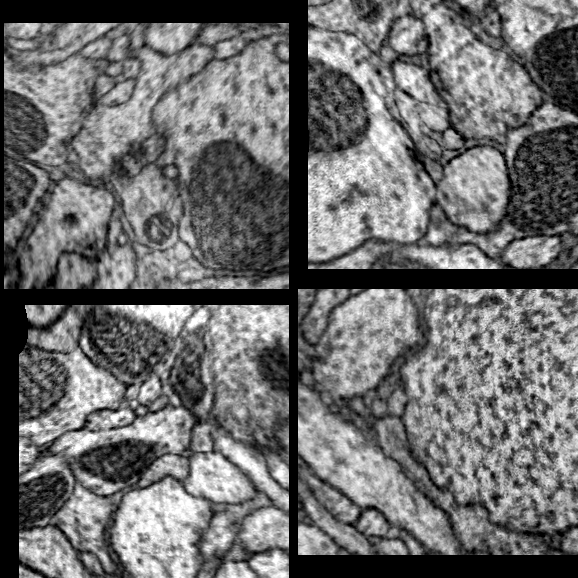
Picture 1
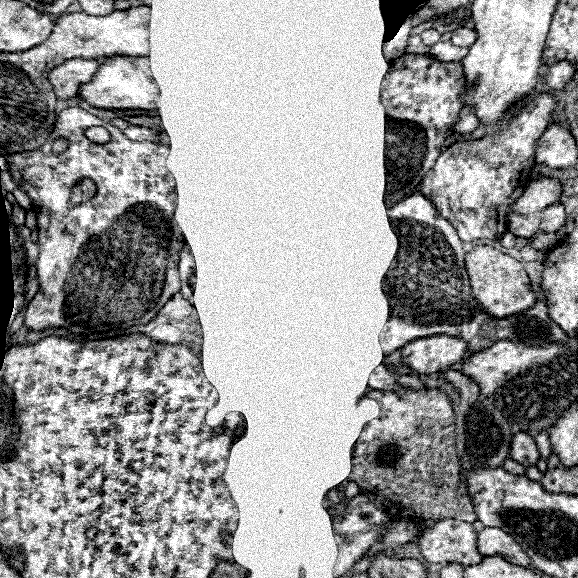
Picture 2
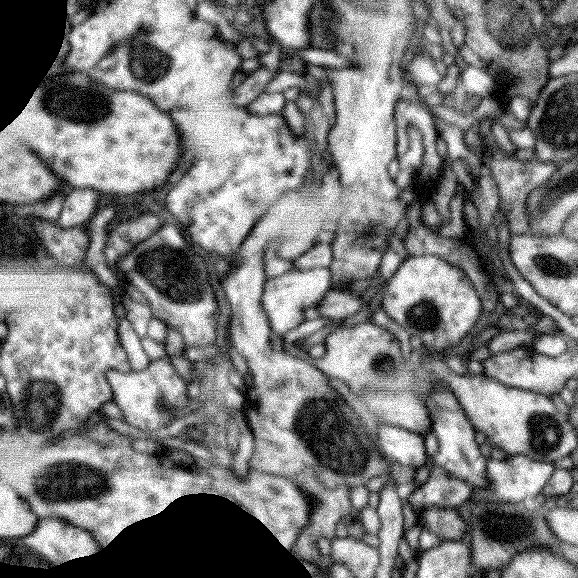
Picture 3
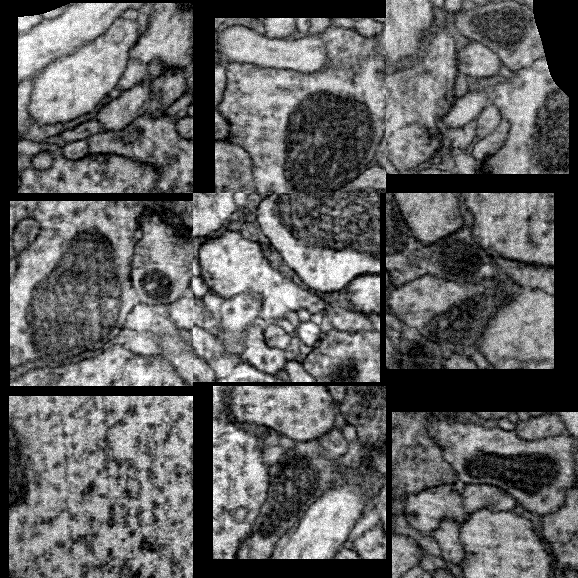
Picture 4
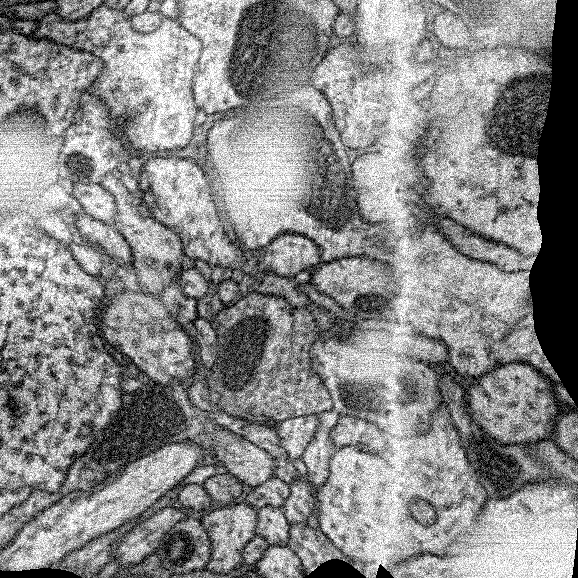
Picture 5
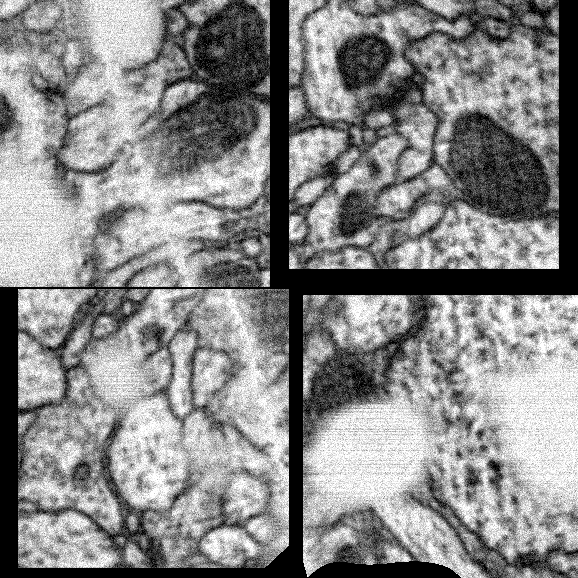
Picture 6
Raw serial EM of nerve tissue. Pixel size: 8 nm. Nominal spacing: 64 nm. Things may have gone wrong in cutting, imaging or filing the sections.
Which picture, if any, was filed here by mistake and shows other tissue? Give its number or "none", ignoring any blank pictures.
3

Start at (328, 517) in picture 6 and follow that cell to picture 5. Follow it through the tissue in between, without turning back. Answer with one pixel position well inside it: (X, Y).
(192, 496)

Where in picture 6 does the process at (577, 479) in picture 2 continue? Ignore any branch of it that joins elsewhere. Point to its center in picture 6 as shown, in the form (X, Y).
(104, 325)

